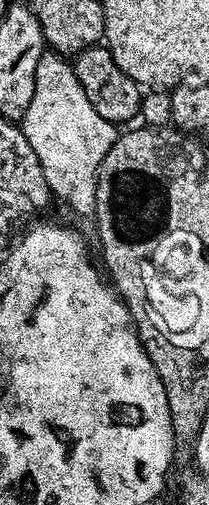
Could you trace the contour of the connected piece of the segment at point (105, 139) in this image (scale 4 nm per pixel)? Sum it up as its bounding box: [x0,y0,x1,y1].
[22,50,117,216]

